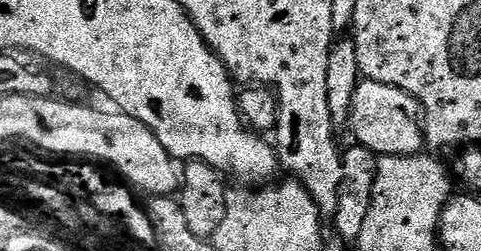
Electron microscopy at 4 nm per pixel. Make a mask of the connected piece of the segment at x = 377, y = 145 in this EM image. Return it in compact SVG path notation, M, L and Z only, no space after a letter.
M359 81L356 92L352 96L352 112L348 130L354 133L353 141L357 145L368 148L379 156L408 156L421 154L424 150L424 127L420 121L420 107L417 100L408 96L408 92L400 88L392 88L388 84Z

